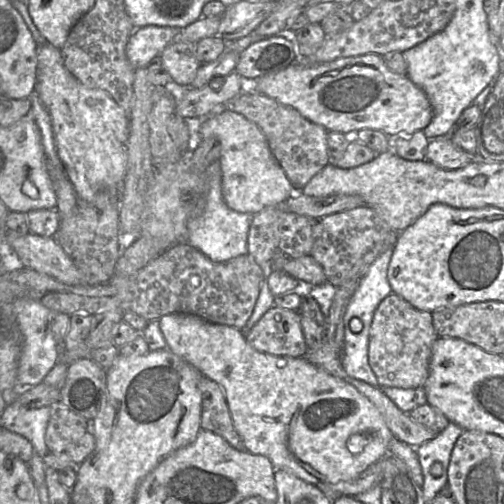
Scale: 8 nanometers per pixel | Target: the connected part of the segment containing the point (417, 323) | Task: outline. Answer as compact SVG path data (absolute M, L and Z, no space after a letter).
M396 294L383 299L374 312L369 330L368 361L380 388L423 388L429 376L432 346L439 338L432 313L421 311Z

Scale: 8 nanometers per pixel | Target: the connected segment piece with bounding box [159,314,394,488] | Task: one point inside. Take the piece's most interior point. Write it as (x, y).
(321, 429)

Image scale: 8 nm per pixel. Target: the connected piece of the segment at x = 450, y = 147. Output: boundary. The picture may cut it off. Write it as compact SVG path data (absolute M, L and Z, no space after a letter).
M448 136L431 139L426 152L426 160L447 170L463 168L476 159L475 156L457 147Z

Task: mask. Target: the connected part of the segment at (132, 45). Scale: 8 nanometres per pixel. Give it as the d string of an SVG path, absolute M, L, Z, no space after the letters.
M155 25L137 28L126 46L126 56L130 64L136 70L147 68L181 34L181 30L177 27Z

